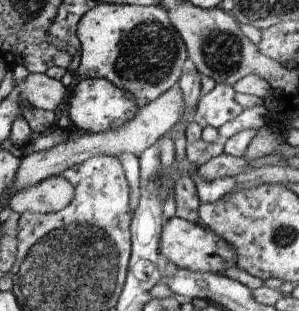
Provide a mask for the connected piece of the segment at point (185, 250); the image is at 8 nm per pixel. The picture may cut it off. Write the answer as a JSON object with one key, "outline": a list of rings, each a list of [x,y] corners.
{"outline":[[[178,216],[168,219],[168,221],[164,219],[159,244],[162,262],[170,261],[179,269],[218,274],[236,266],[234,249],[224,239],[218,237],[214,231],[210,231],[210,228],[186,221]]]}

